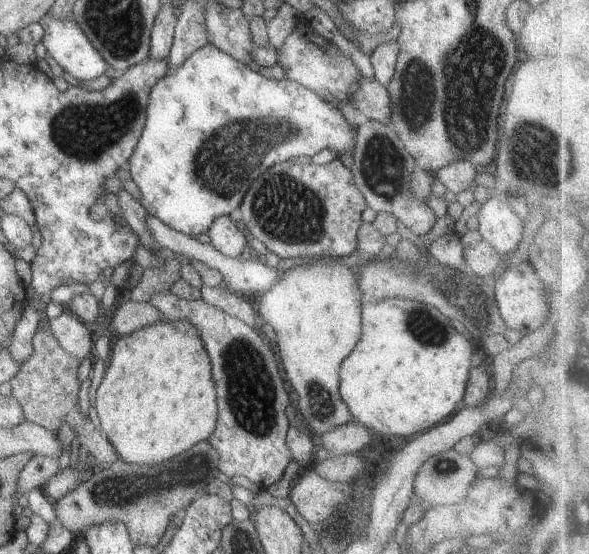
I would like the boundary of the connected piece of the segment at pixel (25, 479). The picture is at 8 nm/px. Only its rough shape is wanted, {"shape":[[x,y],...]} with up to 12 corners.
{"shape":[[34,455],[16,481],[18,496],[42,488],[59,458]]}

